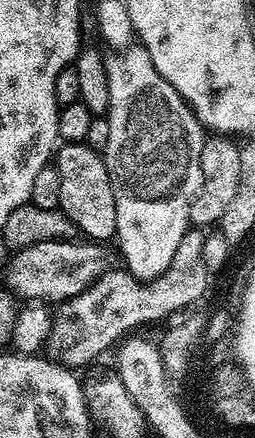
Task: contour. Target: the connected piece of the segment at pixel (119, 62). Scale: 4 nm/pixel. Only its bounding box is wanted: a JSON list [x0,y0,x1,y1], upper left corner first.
[104,45,204,281]

